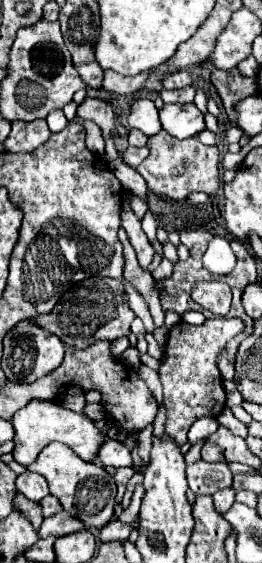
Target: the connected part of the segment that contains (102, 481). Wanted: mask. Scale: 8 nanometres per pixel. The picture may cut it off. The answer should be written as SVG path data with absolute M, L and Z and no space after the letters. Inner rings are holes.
M60 442L48 444L38 454L38 460L28 466L28 470L44 476L48 482L50 494L60 500L64 510L84 520L86 528L102 528L114 518L114 504L116 504L114 478L100 464L86 462L80 456L76 456L66 444L60 444Z

